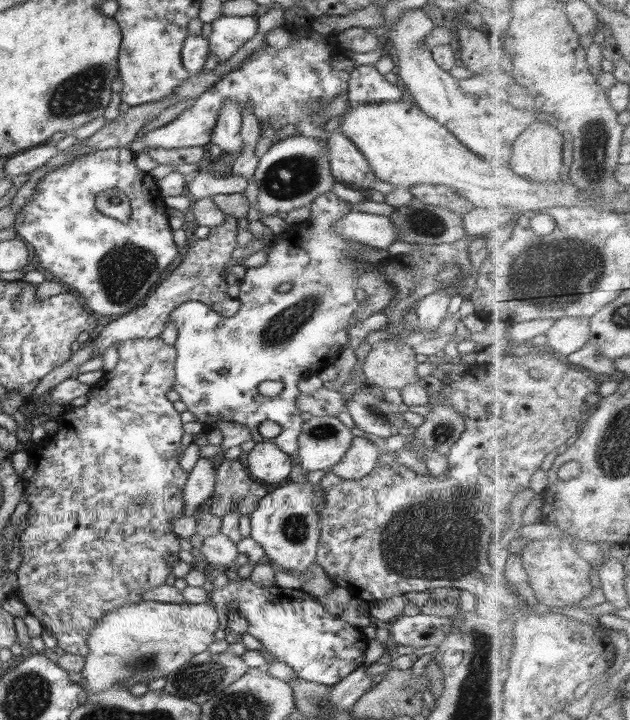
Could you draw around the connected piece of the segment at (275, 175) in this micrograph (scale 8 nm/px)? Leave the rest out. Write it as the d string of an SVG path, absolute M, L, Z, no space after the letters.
M289 136L274 142L259 158L253 180L259 192L256 210L261 216L274 216L279 212L290 212L295 208L308 206L320 194L332 192L334 178L328 160L328 140L320 142L308 136Z

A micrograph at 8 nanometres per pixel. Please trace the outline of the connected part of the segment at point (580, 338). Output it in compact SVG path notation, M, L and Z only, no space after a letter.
M565 317L547 333L549 350L556 355L568 356L583 350L592 339L592 322L589 317Z

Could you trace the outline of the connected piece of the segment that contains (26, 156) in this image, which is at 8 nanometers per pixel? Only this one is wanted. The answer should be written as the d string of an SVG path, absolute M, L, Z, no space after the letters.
M47 142L10 155L4 165L4 174L14 178L19 174L35 171L36 167L47 163L58 151L60 150L54 146L54 143Z

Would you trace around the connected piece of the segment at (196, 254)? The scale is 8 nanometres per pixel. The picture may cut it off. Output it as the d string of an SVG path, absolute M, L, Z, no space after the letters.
M226 215L222 224L212 227L207 238L190 243L188 253L167 280L152 290L145 301L131 312L112 320L100 328L93 336L93 356L102 357L105 350L119 343L140 338L157 338L169 322L171 313L184 302L197 301L206 304L211 310L226 318L239 311L241 303L227 294L227 283L222 280L222 271L230 266L232 253L237 247L237 219Z

